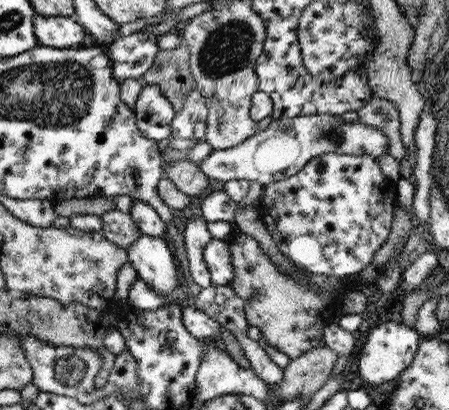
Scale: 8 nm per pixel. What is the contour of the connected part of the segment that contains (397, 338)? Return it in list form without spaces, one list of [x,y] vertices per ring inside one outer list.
[[[397,321],[382,323],[372,329],[362,346],[358,360],[358,374],[372,387],[383,382],[390,382],[390,380],[397,380],[400,373],[414,360],[422,339],[423,337],[418,335],[415,329],[405,326],[405,324]]]

